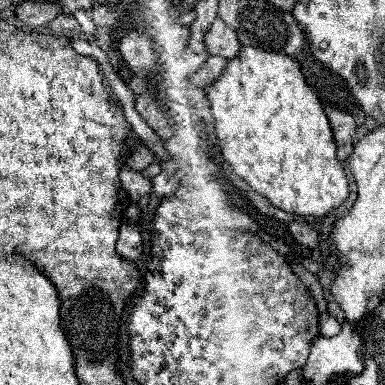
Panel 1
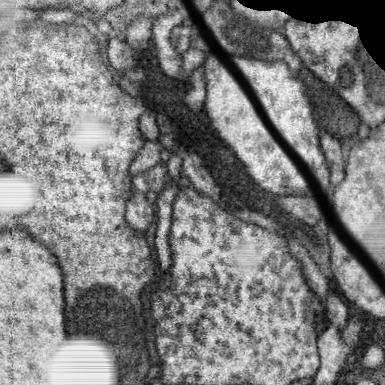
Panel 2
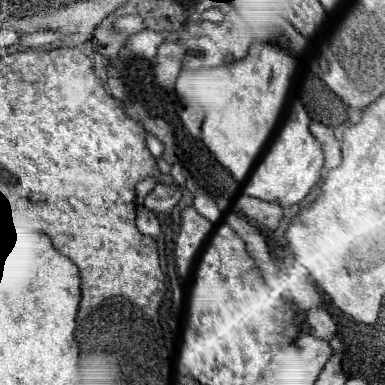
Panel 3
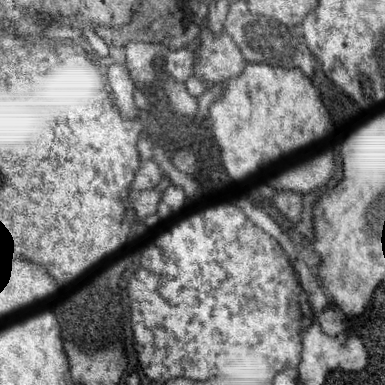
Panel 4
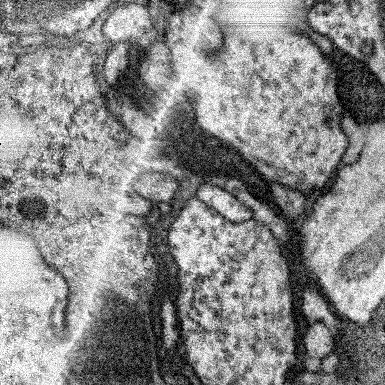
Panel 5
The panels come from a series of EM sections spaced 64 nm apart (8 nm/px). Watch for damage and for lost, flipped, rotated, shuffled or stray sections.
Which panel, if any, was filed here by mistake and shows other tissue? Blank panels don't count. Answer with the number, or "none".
none

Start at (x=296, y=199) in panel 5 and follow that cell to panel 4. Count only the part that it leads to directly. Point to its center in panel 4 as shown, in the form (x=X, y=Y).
(x=291, y=204)

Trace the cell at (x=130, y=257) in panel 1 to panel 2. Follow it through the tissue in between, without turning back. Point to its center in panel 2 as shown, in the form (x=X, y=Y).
(x=140, y=214)

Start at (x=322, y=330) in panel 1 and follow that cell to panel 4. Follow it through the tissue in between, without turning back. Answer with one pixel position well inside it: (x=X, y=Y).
(x=334, y=321)

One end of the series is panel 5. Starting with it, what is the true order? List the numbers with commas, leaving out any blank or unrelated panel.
5, 3, 2, 4, 1

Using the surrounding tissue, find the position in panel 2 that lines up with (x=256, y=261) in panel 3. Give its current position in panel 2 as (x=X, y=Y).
(x=293, y=255)

